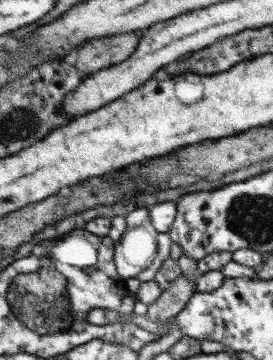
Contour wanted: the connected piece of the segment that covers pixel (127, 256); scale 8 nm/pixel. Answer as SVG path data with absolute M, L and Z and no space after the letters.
M144 207L128 212L124 218L124 232L114 242L113 263L119 278L126 280L150 266L156 254L157 232Z

